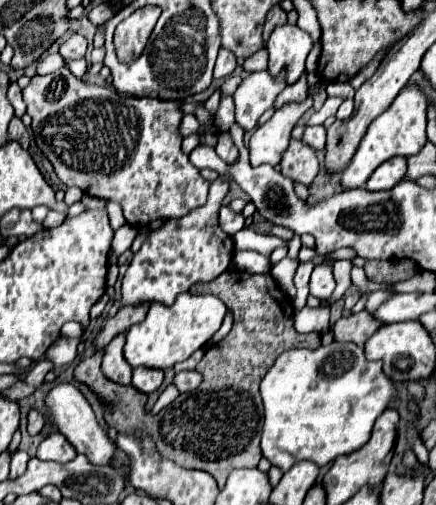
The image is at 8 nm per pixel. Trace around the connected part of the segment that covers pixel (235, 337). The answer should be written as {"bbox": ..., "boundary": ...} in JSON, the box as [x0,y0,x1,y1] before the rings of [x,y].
{"bbox":[74,269,320,489],"boundary":[[[228,269],[208,283],[190,287],[190,293],[194,295],[212,293],[222,303],[226,303],[226,307],[234,313],[234,325],[232,331],[216,347],[210,347],[198,363],[196,369],[204,377],[200,389],[182,393],[158,415],[144,413],[142,391],[132,385],[120,385],[104,377],[100,369],[104,349],[82,359],[74,369],[74,379],[86,383],[92,391],[96,391],[112,405],[112,413],[106,415],[110,427],[128,435],[146,431],[152,437],[156,451],[164,459],[170,459],[184,469],[208,471],[218,481],[218,487],[224,489],[224,481],[236,465],[258,465],[258,461],[262,459],[260,433],[264,407],[258,387],[272,361],[276,361],[276,357],[288,349],[320,347],[320,343],[314,343],[316,339],[312,335],[296,333],[290,307],[282,305],[282,293],[268,289],[268,285],[276,285],[268,275],[252,275]]]}

